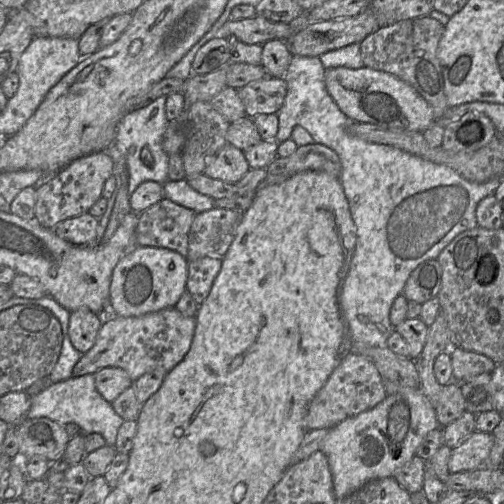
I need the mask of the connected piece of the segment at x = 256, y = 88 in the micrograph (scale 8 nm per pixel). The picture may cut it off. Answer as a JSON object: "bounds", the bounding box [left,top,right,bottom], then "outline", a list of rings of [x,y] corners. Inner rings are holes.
{"bounds":[238,77,287,118],"outline":[[[265,77],[252,81],[238,89],[246,116],[253,118],[258,114],[273,114],[283,106],[287,93],[287,83],[283,78]]]}

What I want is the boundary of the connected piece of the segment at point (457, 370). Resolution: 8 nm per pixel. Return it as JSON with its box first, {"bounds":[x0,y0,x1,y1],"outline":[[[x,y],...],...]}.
{"bounds":[449,347,497,382],"outline":[[[452,347],[449,351],[452,361],[453,381],[465,382],[483,373],[492,372],[497,364],[485,355]]]}

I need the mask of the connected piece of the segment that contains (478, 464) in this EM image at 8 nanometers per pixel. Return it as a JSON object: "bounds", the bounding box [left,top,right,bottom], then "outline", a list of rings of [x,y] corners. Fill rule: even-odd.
{"bounds":[448,431,493,474],"outline":[[[475,431],[466,440],[452,449],[448,462],[450,474],[487,468],[485,464],[493,447],[492,433]]]}

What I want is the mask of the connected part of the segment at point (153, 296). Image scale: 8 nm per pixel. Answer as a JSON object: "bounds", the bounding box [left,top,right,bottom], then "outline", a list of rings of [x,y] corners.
{"bounds":[110,248,188,317],"outline":[[[138,248],[124,255],[113,270],[110,285],[110,314],[121,317],[141,316],[174,307],[186,290],[188,260],[167,248]]]}

